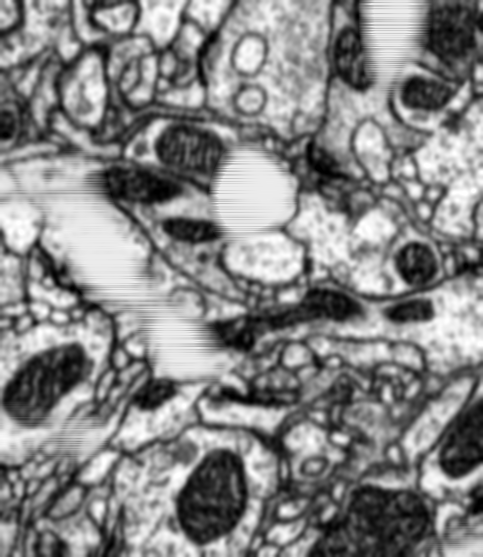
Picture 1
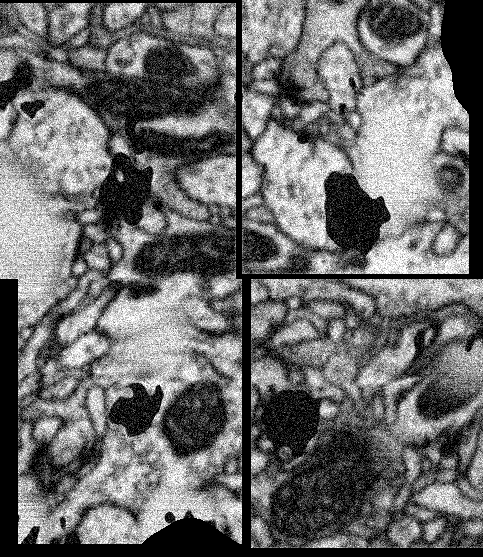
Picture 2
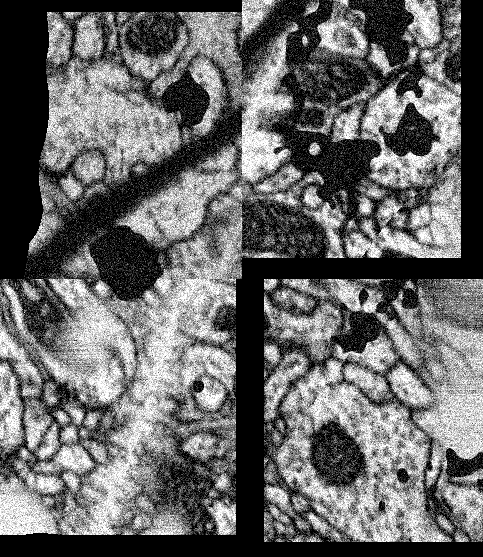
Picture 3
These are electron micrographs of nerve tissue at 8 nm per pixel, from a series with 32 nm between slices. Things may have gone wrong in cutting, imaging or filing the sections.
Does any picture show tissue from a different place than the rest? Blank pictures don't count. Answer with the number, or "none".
none

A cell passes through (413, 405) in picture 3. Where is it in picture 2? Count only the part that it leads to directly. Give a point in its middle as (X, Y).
(90, 346)

